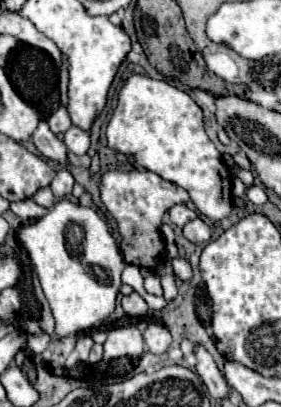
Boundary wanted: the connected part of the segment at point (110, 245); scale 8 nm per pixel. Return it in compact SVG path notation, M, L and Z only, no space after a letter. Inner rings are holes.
M64 199L64 201L58 201L42 219L20 227L20 231L16 233L20 245L26 249L34 265L34 271L38 273L40 285L44 289L44 295L56 319L56 327L51 334L52 339L62 339L71 335L70 333L94 329L102 325L106 317L114 311L116 295L122 287L120 275L128 263L124 261L122 249L114 239L110 225L108 227L106 225L108 221L94 207L82 207L80 203L72 203ZM72 221L78 225L84 225L84 231L86 231L86 249L76 257L66 249L66 237L64 237L64 229ZM92 265L110 267L110 283L100 283L94 277Z

